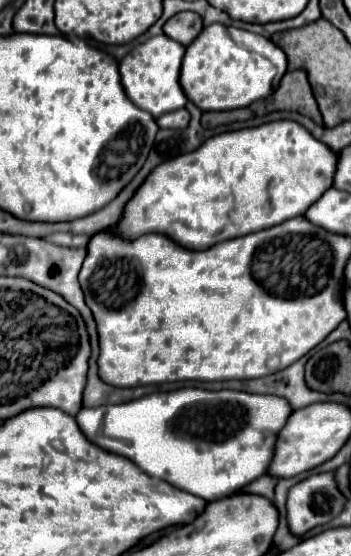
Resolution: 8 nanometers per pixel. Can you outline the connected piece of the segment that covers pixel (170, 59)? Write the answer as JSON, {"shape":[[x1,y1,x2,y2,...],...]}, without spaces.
{"shape":[[164,34,150,38,146,42,142,42,140,46,136,46,134,50,130,50,118,64,120,82,124,86,126,96,138,108,150,112,154,118,158,118,166,112,174,112,176,108,184,108,188,100,182,94,182,88,178,84,178,78,180,78,178,70,180,70,182,58,184,58,184,46]]}

